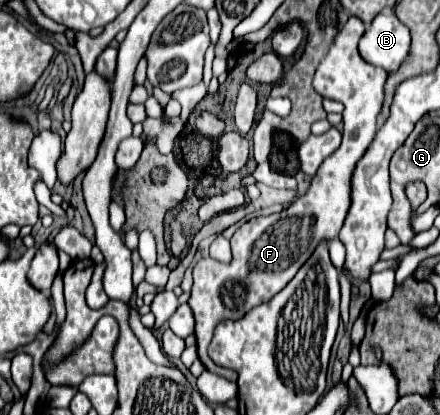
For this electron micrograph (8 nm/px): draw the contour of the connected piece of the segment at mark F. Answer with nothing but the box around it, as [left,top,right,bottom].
[188,16,386,382]

